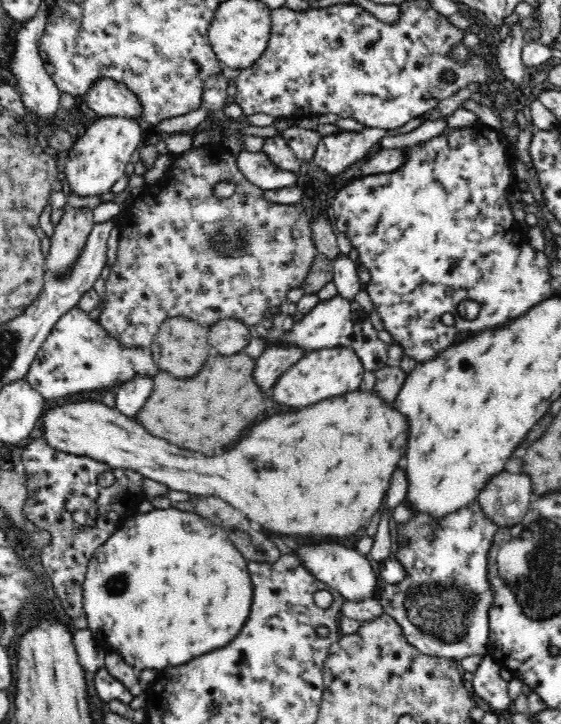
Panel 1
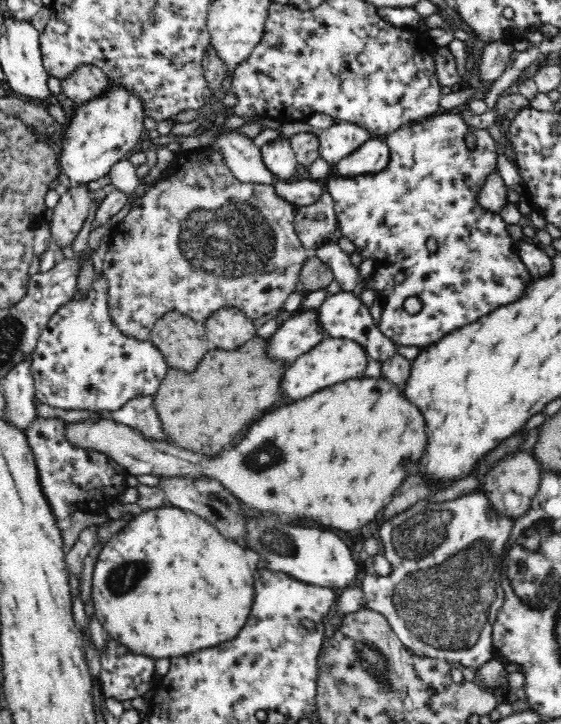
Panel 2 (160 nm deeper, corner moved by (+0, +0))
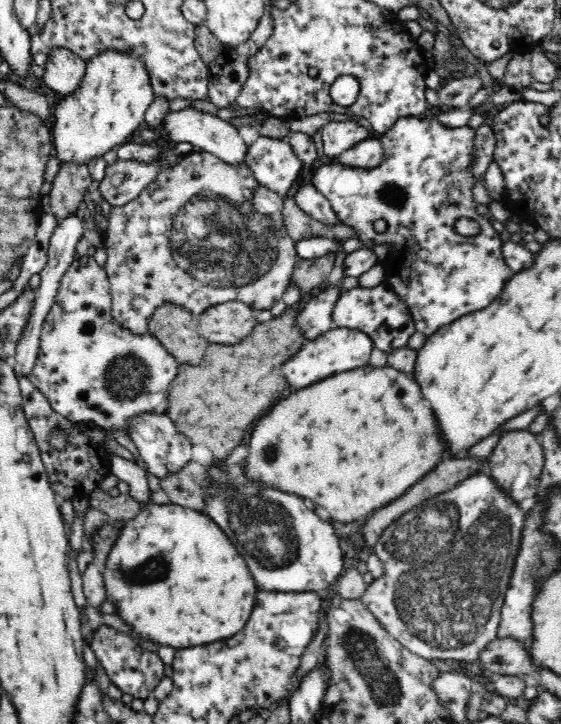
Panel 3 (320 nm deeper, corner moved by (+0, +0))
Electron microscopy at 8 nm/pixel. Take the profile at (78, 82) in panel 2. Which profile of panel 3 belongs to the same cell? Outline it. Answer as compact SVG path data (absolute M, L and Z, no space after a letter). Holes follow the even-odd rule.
M60 46L50 48L48 58L42 66L42 80L61 95L74 92L86 72L86 61L75 52Z

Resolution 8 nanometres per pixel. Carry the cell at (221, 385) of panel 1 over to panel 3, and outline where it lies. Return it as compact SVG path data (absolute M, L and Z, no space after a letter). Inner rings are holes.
M288 307L281 316L258 323L244 340L234 346L210 344L202 364L182 364L176 384L170 386L167 415L192 444L208 446L216 461L224 461L230 456L230 452L244 440L246 430L252 428L258 414L278 402L270 398L278 398L286 388L280 368L307 340L297 325L301 312Z

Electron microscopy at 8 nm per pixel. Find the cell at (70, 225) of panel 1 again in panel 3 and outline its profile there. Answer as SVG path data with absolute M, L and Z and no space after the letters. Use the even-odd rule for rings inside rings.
M61 162L56 177L52 181L52 189L49 193L50 207L52 213L56 216L57 223L64 218L70 217L77 212L80 202L88 198L88 191L92 184L92 176L88 172L88 163L84 162Z

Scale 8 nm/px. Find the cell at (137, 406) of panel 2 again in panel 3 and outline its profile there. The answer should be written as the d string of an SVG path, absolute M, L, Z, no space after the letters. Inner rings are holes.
M144 413L131 420L131 440L138 448L140 464L146 472L162 480L165 476L173 475L182 470L182 467L192 461L192 441L182 432L178 432L174 422L166 415Z

